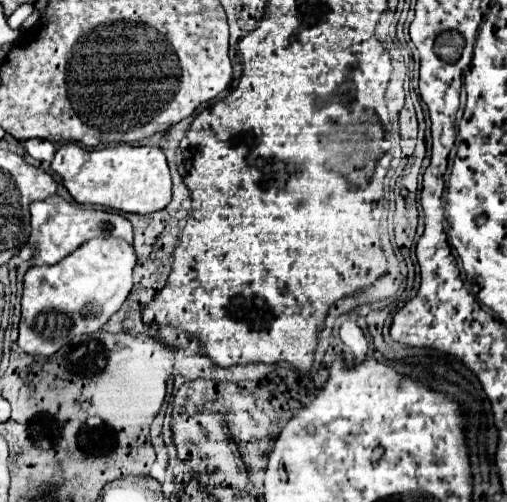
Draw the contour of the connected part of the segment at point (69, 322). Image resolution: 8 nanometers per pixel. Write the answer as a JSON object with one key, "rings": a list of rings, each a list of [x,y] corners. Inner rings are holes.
{"rings":[[[90,239],[56,265],[30,267],[24,275],[18,347],[24,353],[48,357],[74,337],[98,331],[128,297],[134,265],[134,247],[126,241]]]}

